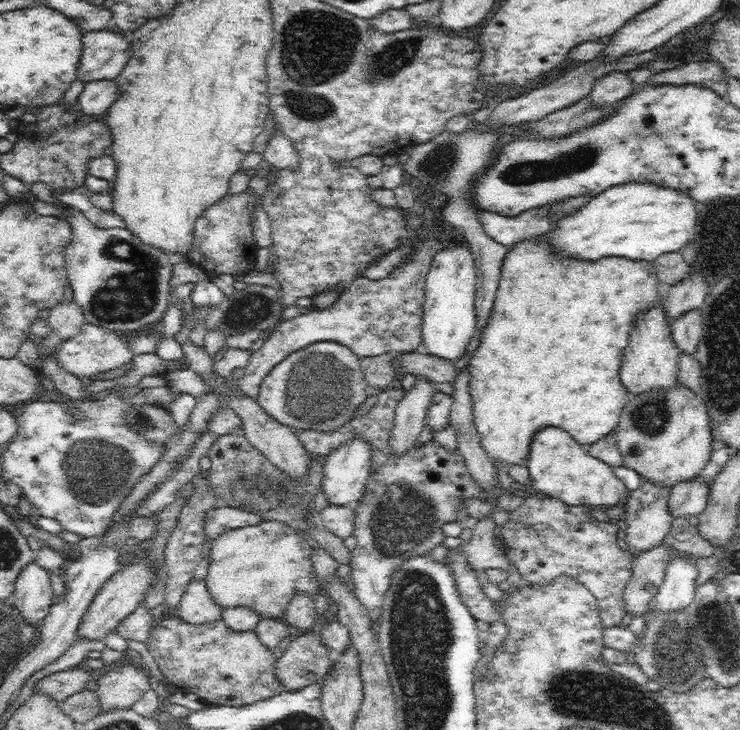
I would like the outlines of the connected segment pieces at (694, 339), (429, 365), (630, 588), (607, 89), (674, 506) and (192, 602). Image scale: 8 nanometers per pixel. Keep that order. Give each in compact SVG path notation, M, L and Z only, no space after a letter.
M698 308L678 315L671 322L672 339L678 345L680 354L694 354L697 351L700 336L702 336L702 319Z
M399 353L394 357L394 365L399 373L406 372L415 377L425 376L430 382L436 384L442 382L453 382L456 378L457 368L452 360L446 360L433 354Z
M663 543L636 556L632 576L622 594L627 614L642 616L647 612L648 604L656 596L674 555L676 551Z
M614 71L594 82L588 99L592 107L601 109L626 98L635 87L636 84L628 77L627 71Z
M699 476L690 482L678 482L671 488L669 510L674 517L688 518L694 521L707 506L711 484L703 482Z
M204 579L188 583L178 606L178 617L190 624L211 623L222 617L223 608L211 600Z

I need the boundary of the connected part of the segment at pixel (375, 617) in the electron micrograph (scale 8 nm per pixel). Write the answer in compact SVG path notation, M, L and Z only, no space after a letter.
M395 385L393 389L388 389L385 391L377 391L377 401L376 404L368 411L367 414L357 417L352 417L350 420L347 420L342 426L339 426L337 429L334 429L333 431L308 431L308 430L300 430L296 429L294 430L297 434L297 437L300 439L300 442L302 445L304 445L304 449L306 449L306 453L310 455L310 458L313 458L314 456L324 456L329 455L335 448L338 448L344 441L347 441L348 439L353 439L356 437L362 437L362 439L366 439L368 443L370 443L370 447L372 447L372 460L371 462L371 476L369 477L369 480L367 481L366 487L365 487L365 494L363 495L363 498L358 500L355 506L355 530L353 533L353 536L357 539L357 546L350 552L350 562L351 562L351 574L349 581L353 585L354 594L356 595L356 599L369 611L370 619L377 624L379 619L381 618L381 615L383 614L383 600L385 598L385 592L389 589L389 586L391 585L391 580L393 577L393 574L397 571L398 567L401 567L402 562L404 562L407 558L410 557L418 557L420 555L426 555L428 552L432 552L435 548L439 548L443 545L443 542L445 540L446 535L443 533L442 526L446 524L446 522L458 522L461 523L463 519L465 519L468 515L468 500L472 500L472 498L478 498L479 500L484 500L485 502L497 502L498 498L504 493L504 488L501 488L499 484L496 484L493 488L482 488L472 477L470 477L470 470L466 469L466 463L464 463L464 457L462 454L460 454L460 451L458 449L455 449L453 451L448 451L444 449L438 442L434 441L432 439L431 441L428 441L425 445L422 445L421 447L414 447L410 448L408 452L404 452L402 456L394 456L391 453L390 447L389 447L389 440L391 437L391 432L393 429L394 419L395 419L395 408L397 407L398 402L402 400L402 397L404 396L405 390L399 385Z

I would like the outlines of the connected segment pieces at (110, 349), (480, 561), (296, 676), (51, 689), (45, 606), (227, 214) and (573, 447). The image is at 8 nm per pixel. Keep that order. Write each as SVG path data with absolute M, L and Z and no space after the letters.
M86 322L78 334L72 338L64 339L56 352L56 357L64 369L80 378L84 384L102 372L112 372L116 368L130 364L133 356L134 354L127 347L127 341L124 337L104 326Z
M480 519L472 530L472 539L458 548L466 555L468 567L484 571L487 568L508 570L509 558L505 550L495 544L496 528L497 524L494 523L494 519Z
M306 632L293 637L289 647L279 653L274 671L285 690L297 691L316 682L323 682L332 663L320 633Z
M71 668L69 670L52 673L38 680L34 687L34 693L42 693L54 697L54 700L62 702L65 698L86 689L86 682L91 681L88 668Z
M29 562L19 574L12 594L13 606L19 614L37 628L40 622L49 614L52 606L52 582L49 579L50 570Z
M249 189L240 192L240 194L230 194L229 192L216 202L209 206L194 223L194 238L191 242L187 254L187 261L197 265L212 276L220 274L236 275L238 272L250 272L254 268L255 252L258 249L253 239L253 218L255 210L261 206L262 196L257 196L255 192L249 192Z
M548 426L544 430L536 430L526 460L532 488L569 506L614 507L624 502L629 494L627 487L614 475L612 467L590 456L586 448L563 428Z

